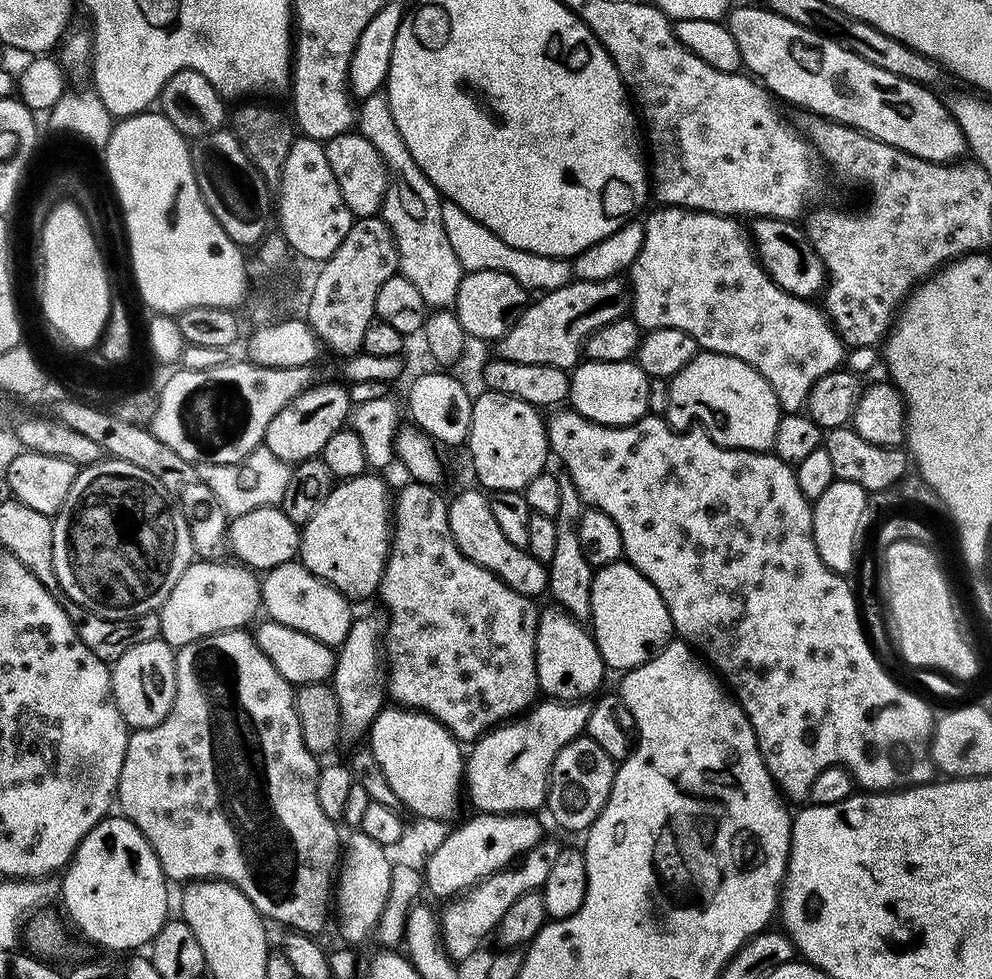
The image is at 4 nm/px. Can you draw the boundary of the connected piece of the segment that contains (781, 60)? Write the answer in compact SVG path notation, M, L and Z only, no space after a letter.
M735 5L726 23L738 43L743 67L777 99L849 125L926 161L953 163L967 153L957 120L927 85L881 70L828 36L782 18L766 6Z

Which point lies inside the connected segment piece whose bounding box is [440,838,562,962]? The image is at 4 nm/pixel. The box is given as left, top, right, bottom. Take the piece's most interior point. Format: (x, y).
(474, 914)

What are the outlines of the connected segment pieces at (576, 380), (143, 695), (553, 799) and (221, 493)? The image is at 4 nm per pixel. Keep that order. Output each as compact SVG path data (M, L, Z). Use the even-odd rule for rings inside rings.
M632 360L622 362L581 362L571 373L571 407L578 414L611 428L626 426L649 415L648 382L649 376Z
M159 638L139 640L122 658L111 661L112 697L129 729L158 726L170 714L176 693L176 653Z
M587 734L577 736L575 740L562 746L562 750L558 750L558 758L554 758L552 769L548 775L547 811L552 811L553 818L566 831L583 833L596 821L598 814L606 806L612 783L616 777L616 769L617 765L606 754L606 750L602 750L602 746L598 746L598 742L591 740Z
M261 446L255 448L240 464L203 465L200 468L200 477L202 482L206 482L206 486L210 486L210 490L214 490L214 498L222 502L224 511L233 518L260 507L283 505L292 468L282 458L277 458L272 450Z

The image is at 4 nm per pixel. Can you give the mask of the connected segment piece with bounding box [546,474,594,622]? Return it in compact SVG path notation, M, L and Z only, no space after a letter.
M566 474L558 475L558 490L562 490L560 508L554 518L558 526L558 539L556 539L554 558L546 565L548 569L547 595L556 599L553 601L563 612L569 612L576 620L588 622L592 618L590 590L592 589L594 565L584 557L582 542L578 542L578 522L580 515L584 513L586 508L574 482Z

